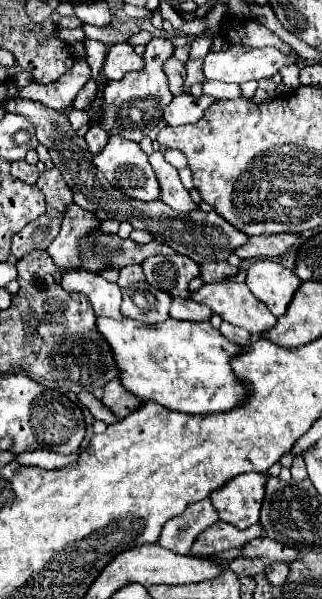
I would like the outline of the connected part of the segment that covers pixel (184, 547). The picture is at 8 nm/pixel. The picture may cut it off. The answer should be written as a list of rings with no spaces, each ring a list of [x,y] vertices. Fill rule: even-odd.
[[[208,498],[194,502],[178,518],[170,518],[170,522],[166,522],[158,544],[162,548],[174,550],[176,554],[188,556],[198,534],[208,526],[212,526],[216,520],[218,520],[218,514]]]

